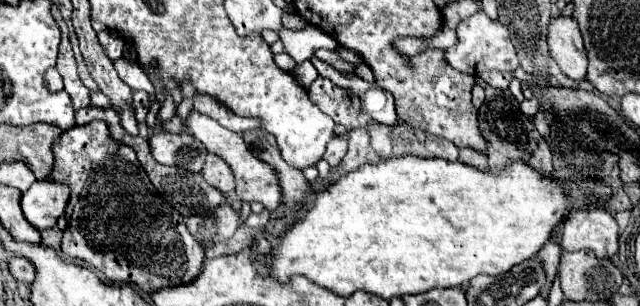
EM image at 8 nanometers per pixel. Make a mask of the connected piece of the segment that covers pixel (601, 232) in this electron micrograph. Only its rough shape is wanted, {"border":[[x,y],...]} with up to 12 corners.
{"border":[[600,208],[574,210],[560,246],[618,252],[618,224]]}

